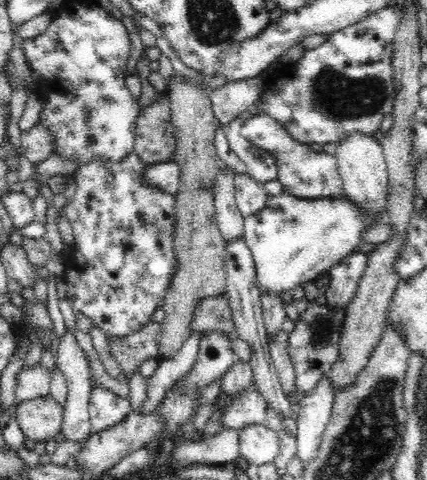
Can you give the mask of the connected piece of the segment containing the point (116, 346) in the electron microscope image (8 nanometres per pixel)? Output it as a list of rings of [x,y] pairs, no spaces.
[[[151,321],[125,338],[109,338],[109,351],[128,381],[145,360],[157,356],[159,330],[161,324]]]

